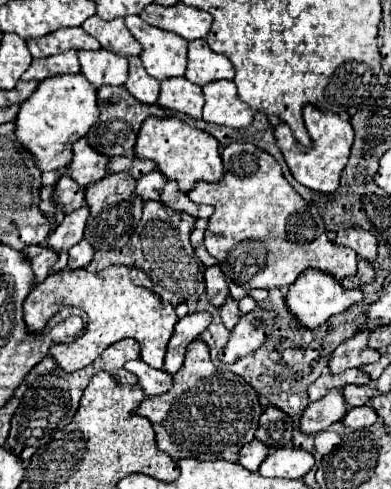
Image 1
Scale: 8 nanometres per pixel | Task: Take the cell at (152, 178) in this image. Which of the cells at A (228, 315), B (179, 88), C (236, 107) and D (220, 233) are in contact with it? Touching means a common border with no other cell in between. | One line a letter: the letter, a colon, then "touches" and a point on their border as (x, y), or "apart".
A: apart
B: apart
C: apart
D: apart

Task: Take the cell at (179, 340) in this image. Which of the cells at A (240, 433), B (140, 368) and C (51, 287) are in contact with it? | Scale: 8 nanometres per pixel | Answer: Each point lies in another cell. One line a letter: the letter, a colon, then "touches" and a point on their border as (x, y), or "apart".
A: touches (184, 356)
B: touches (166, 371)
C: touches (168, 342)

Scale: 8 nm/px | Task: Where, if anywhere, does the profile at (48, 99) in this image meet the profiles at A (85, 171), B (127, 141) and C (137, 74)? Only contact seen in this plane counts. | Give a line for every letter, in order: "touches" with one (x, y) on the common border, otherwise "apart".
A: touches (71, 153)
B: touches (98, 116)
C: apart

